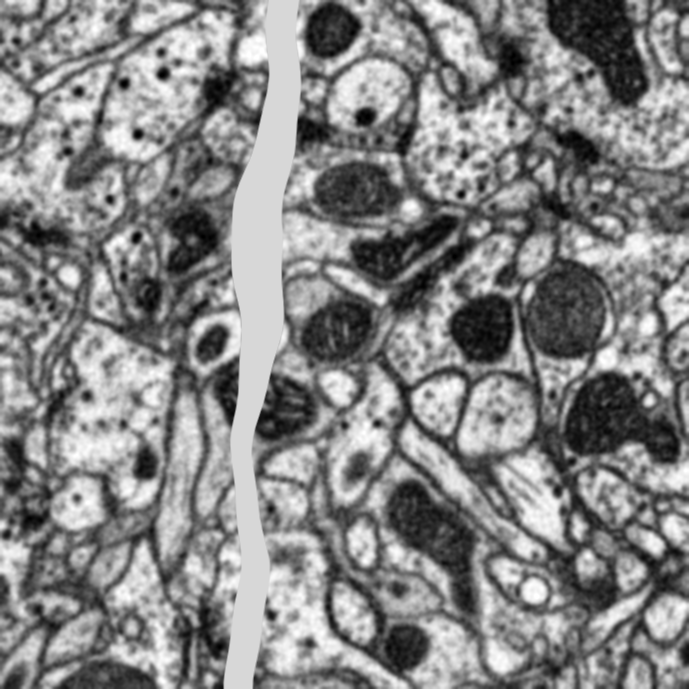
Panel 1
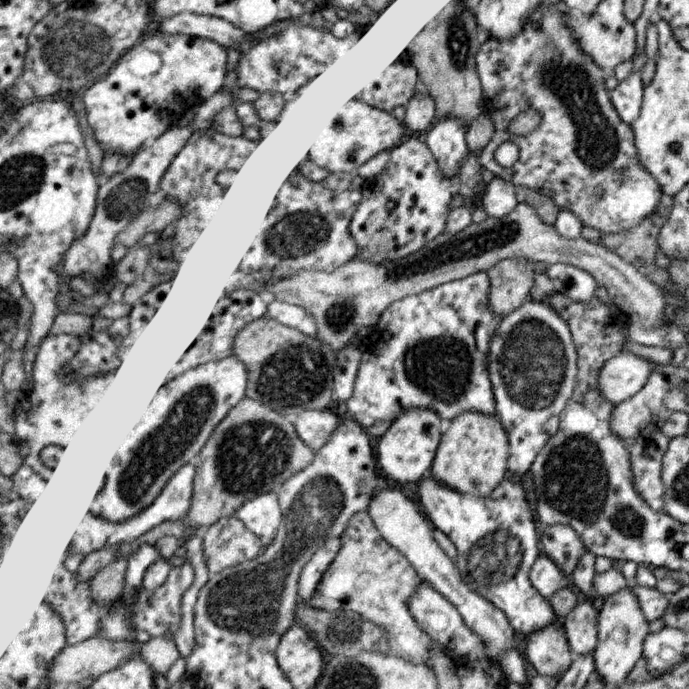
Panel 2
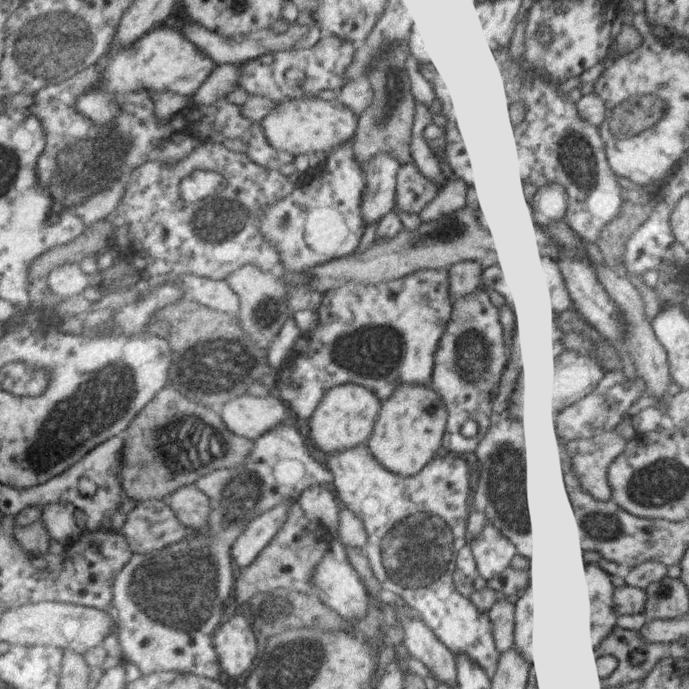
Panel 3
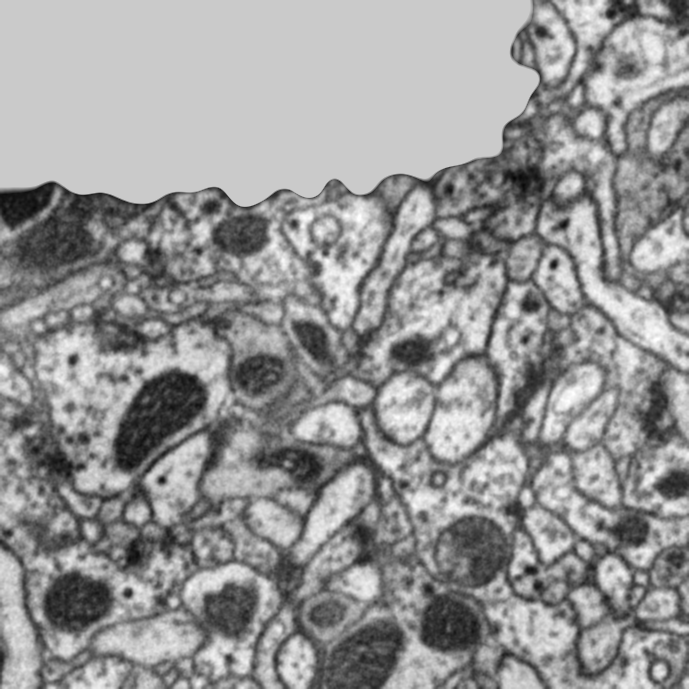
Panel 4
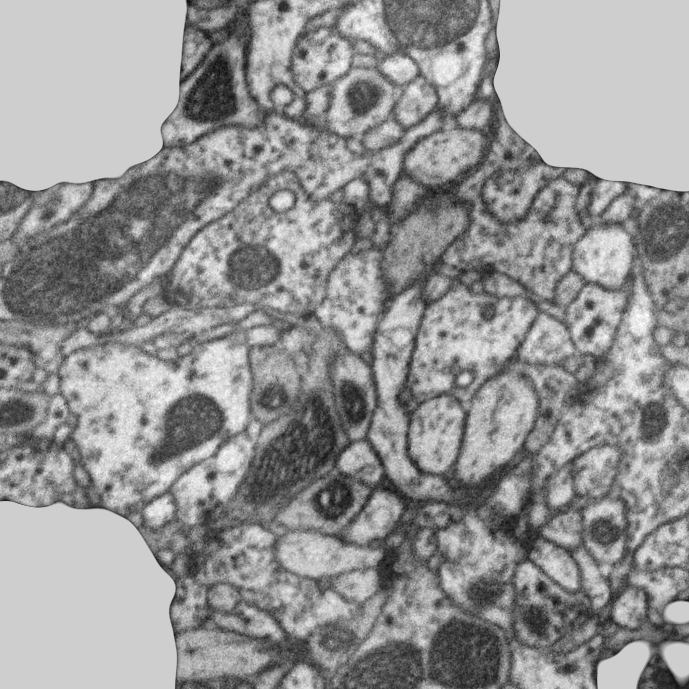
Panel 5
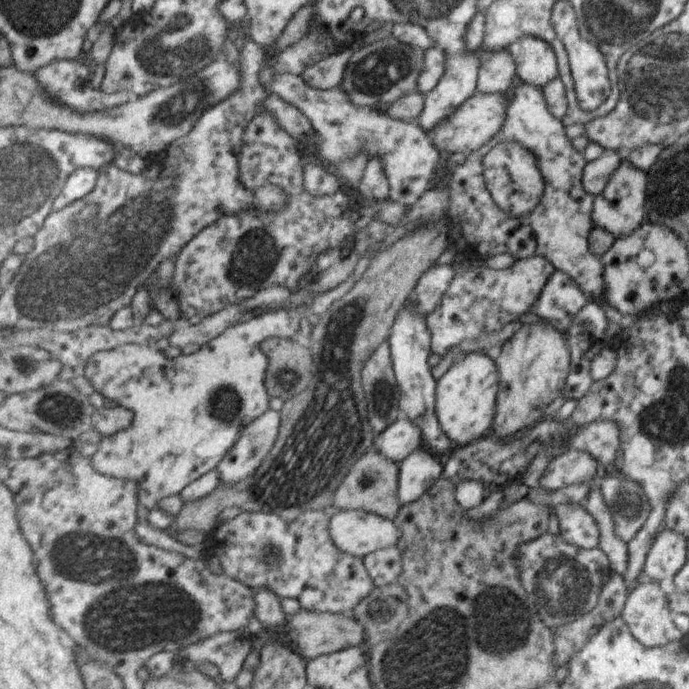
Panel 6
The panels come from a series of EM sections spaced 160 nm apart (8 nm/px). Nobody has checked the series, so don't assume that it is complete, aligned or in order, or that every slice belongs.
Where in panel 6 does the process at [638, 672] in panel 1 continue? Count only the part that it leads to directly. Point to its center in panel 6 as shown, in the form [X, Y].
[650, 620]

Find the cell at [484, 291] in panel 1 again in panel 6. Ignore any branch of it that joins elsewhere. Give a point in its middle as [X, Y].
[481, 300]

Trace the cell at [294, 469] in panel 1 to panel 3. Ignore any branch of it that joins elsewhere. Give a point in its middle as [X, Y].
[192, 506]

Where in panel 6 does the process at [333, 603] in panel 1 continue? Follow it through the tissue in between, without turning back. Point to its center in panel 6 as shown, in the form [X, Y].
[347, 673]

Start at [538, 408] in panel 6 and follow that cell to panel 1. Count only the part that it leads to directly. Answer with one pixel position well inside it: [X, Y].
[502, 416]

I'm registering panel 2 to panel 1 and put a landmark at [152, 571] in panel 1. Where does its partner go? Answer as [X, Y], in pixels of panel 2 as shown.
[129, 609]

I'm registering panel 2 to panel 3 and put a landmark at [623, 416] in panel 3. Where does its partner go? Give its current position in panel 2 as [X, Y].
[657, 420]

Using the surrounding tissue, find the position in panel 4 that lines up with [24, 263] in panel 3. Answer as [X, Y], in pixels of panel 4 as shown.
[77, 279]

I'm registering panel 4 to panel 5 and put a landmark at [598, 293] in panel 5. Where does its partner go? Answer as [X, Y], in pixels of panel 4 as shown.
[567, 247]

